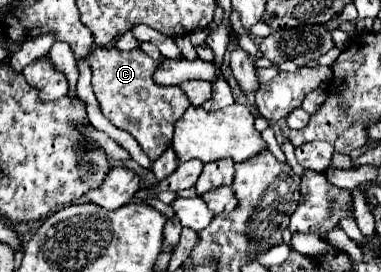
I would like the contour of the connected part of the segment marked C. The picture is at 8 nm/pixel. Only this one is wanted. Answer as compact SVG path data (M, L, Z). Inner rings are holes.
M96 47L88 55L92 69L92 87L96 99L102 107L102 113L120 129L134 135L144 153L154 161L164 149L172 143L174 123L184 115L190 107L186 93L174 87L162 87L154 81L154 71L162 67L166 57L154 61L142 53L142 49L132 49L130 53L122 53L116 47Z

